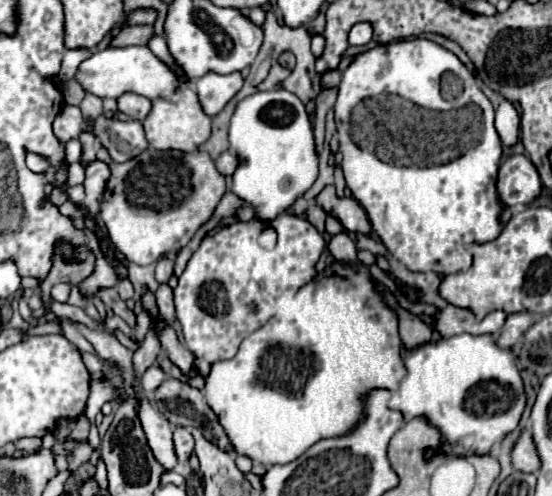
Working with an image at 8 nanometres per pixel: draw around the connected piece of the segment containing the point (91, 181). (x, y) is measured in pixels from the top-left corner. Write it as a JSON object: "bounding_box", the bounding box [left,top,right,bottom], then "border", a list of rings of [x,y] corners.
{"bounding_box":[84,160,110,216],"border":[[[94,160],[94,162],[86,164],[86,180],[84,180],[86,198],[84,198],[84,206],[94,216],[100,210],[100,200],[102,200],[102,194],[104,194],[108,178],[110,178],[110,166],[106,162]]]}

